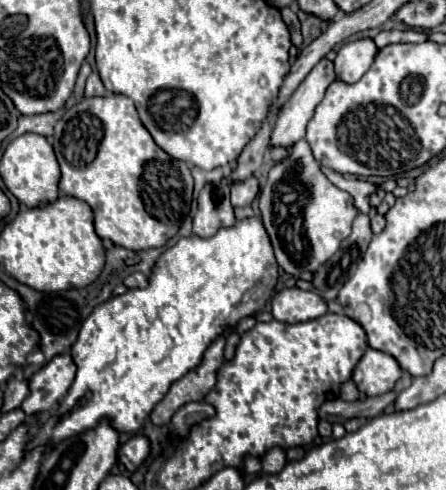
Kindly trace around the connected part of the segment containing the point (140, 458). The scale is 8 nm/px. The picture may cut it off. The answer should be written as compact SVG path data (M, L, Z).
M137 434L137 436L129 438L129 440L121 446L121 450L119 450L119 460L125 464L125 468L127 468L129 472L135 472L135 470L147 460L149 452L151 452L151 442L149 442L149 438L143 436L143 434Z

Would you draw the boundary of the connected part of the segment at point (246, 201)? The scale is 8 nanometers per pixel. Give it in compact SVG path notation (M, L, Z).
M251 176L249 180L245 180L241 184L233 184L233 188L231 188L231 204L233 204L233 208L249 206L255 200L257 194L259 194L259 184L257 184L257 178Z

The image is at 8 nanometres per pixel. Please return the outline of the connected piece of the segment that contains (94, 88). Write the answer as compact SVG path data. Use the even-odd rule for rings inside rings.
M93 68L91 76L87 78L87 88L85 88L85 96L105 96L105 94L107 94L107 90L105 90L105 86L103 86L103 82L101 82L101 78L99 78L97 70Z

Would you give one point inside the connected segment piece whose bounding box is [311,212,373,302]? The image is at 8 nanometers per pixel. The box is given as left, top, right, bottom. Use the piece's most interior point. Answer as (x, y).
(327, 280)

